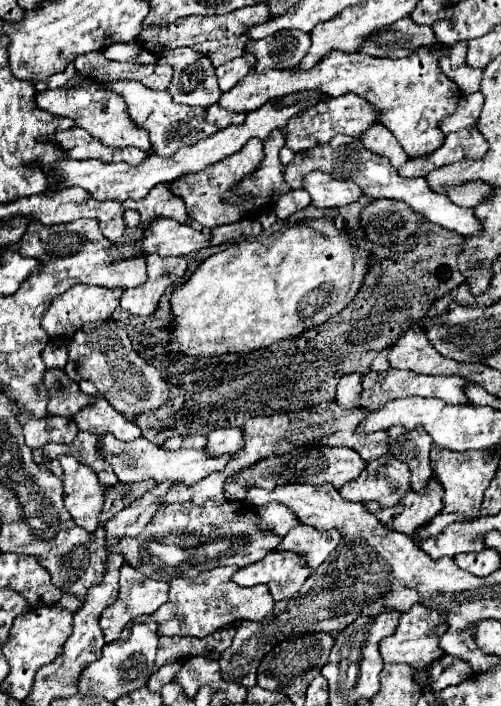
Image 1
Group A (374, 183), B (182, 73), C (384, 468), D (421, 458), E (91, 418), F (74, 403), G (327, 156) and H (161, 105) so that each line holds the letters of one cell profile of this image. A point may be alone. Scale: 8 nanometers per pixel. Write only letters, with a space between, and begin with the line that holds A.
A G
B
C
D
E
F
H

